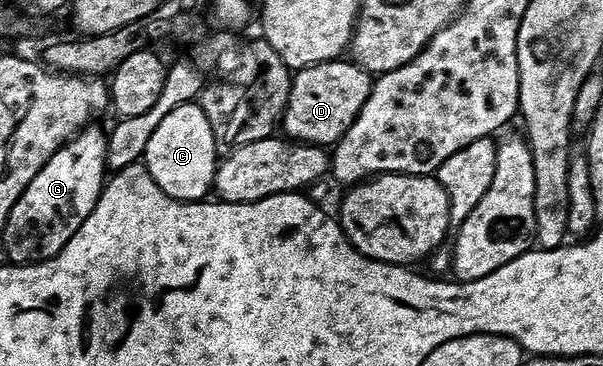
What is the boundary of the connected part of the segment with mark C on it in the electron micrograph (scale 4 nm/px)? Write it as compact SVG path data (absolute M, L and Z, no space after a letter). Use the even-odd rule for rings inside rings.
M200 103L179 105L159 122L147 142L143 163L151 178L159 182L159 190L176 200L203 200L214 191L219 149L211 122L207 122L207 114L203 114Z

